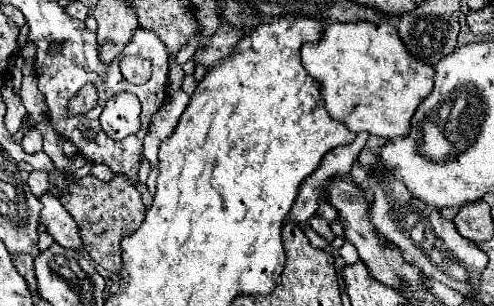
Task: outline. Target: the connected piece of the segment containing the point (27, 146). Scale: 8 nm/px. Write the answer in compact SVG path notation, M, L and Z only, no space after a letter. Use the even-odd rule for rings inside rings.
M37 128L29 130L29 134L23 136L21 146L23 146L23 150L25 150L27 154L35 154L35 152L39 152L39 150L41 150L41 134L39 134L39 130L37 130Z

